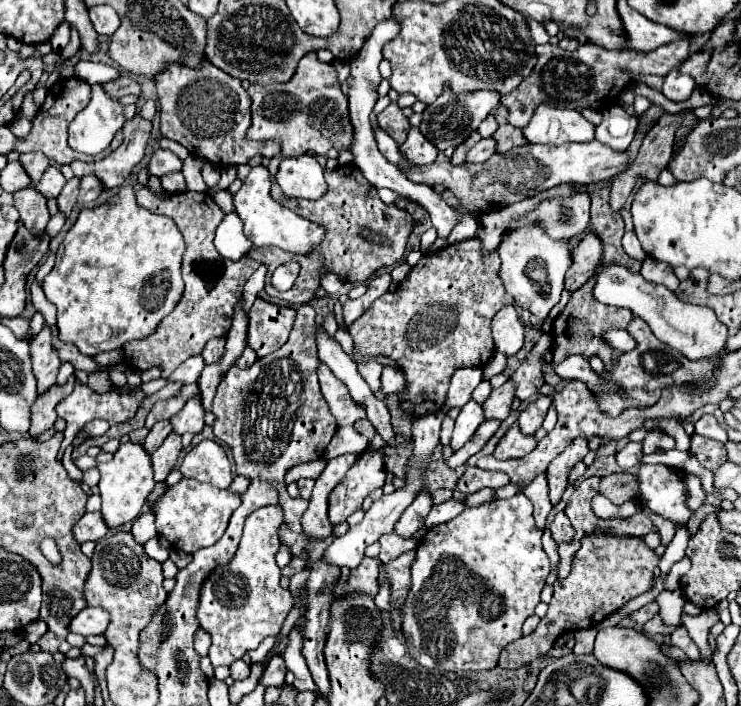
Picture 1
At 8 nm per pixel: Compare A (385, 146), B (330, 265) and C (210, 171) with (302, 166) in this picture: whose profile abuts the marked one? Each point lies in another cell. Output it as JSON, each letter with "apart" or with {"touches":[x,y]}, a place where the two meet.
{"A":"apart","B":{"touches":[303,198]},"C":"apart"}

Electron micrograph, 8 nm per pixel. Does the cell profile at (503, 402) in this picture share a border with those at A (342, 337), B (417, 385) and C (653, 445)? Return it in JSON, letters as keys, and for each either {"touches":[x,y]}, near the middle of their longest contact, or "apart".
{"A":"apart","B":"apart","C":"apart"}

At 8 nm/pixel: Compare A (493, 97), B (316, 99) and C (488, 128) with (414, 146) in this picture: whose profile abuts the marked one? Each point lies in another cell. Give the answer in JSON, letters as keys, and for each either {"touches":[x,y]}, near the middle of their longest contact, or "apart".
{"A":{"touches":[427,138]},"B":"apart","C":"apart"}

